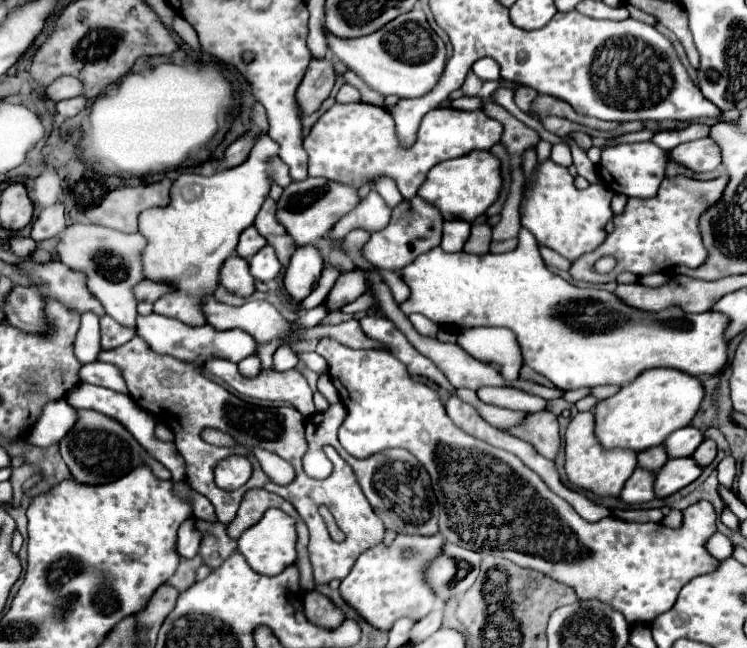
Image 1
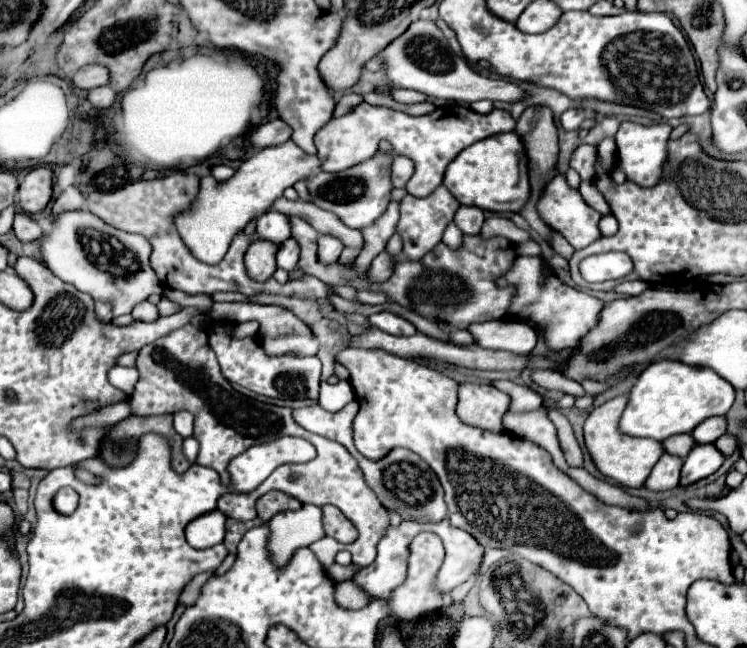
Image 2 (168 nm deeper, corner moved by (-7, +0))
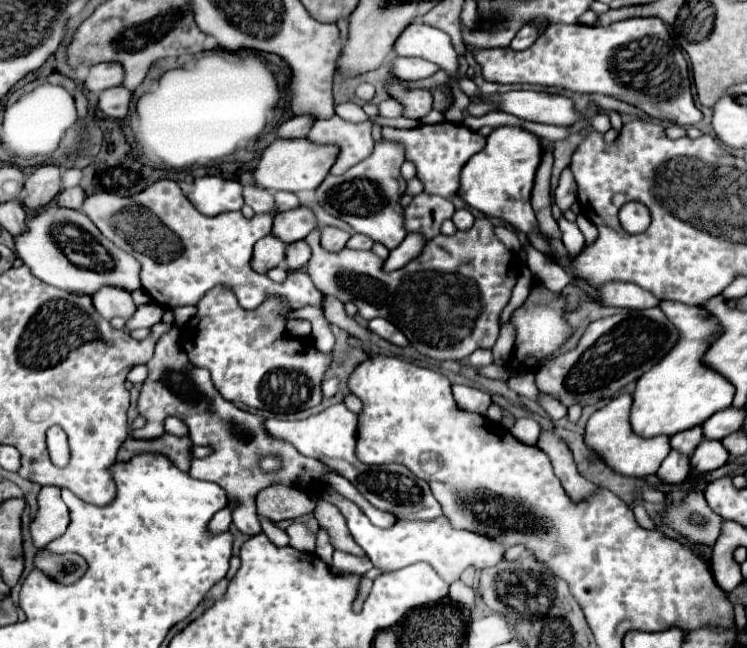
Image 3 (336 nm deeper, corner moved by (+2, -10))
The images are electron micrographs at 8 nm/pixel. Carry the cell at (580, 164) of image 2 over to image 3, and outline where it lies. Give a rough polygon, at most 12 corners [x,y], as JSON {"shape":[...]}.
{"shape":[[570,166],[560,174],[554,200],[562,212],[576,202]]}

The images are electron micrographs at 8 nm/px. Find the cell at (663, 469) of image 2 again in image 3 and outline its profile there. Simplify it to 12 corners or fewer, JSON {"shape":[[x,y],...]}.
{"shape":[[672,452],[656,472],[664,484],[688,478],[688,456]]}

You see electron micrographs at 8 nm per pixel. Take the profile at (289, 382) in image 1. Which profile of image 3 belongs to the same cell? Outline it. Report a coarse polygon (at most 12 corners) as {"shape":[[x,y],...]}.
{"shape":[[218,286],[182,348],[230,402],[318,406],[332,358]]}

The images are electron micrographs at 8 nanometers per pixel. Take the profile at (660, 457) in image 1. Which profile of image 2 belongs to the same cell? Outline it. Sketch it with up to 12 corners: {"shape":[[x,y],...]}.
{"shape":[[691,434],[663,440],[665,452],[685,458],[695,446]]}

